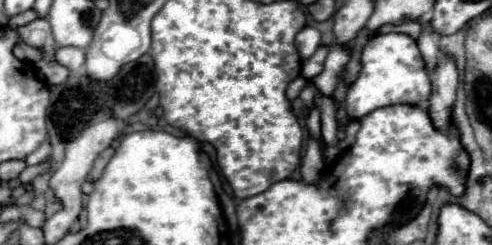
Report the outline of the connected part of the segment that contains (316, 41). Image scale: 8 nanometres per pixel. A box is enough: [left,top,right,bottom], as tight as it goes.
[296,27,320,59]

